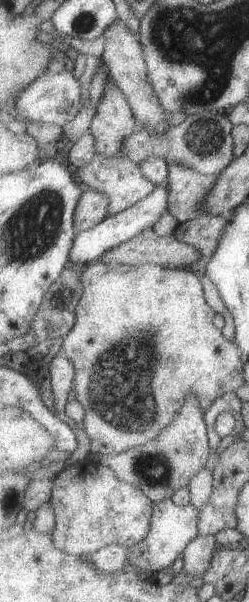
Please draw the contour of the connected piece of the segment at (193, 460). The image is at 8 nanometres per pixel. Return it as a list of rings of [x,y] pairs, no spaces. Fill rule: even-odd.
[[[194,392],[188,393],[186,403],[182,405],[177,418],[162,430],[162,433],[143,447],[137,446],[121,454],[98,457],[98,462],[115,471],[117,478],[128,485],[141,489],[154,503],[172,499],[175,493],[182,488],[188,488],[191,481],[207,467],[207,461],[211,457],[209,447],[209,431],[205,423],[205,409],[201,406],[200,397]]]

